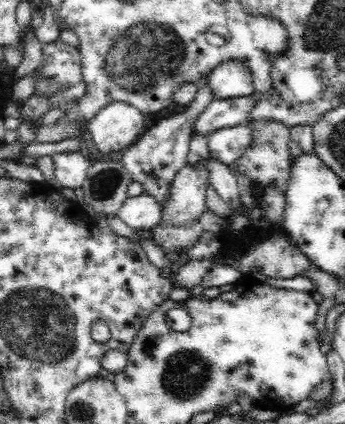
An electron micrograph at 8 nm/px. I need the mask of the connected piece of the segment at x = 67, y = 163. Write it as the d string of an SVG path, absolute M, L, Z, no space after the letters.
M79 151L57 152L53 159L53 175L58 186L81 187L87 179L91 162L84 158Z

